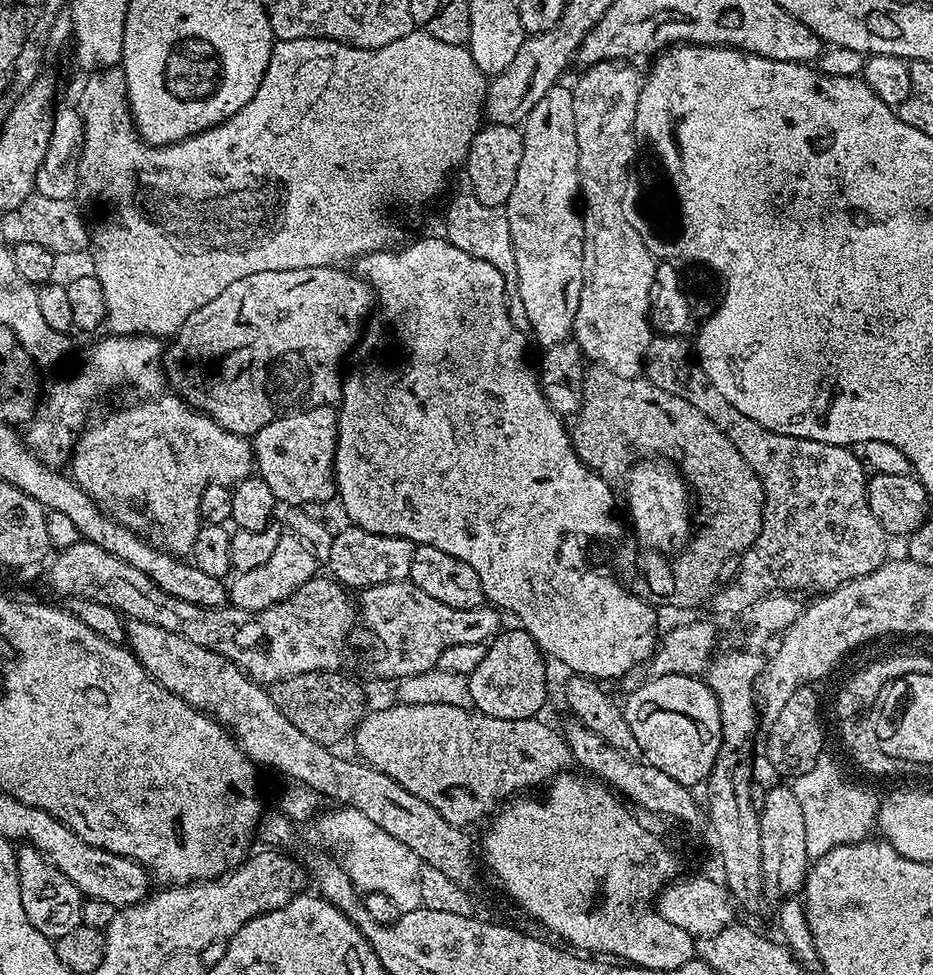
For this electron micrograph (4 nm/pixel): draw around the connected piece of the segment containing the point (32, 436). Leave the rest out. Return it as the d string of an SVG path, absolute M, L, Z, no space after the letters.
M108 334L108 337L98 341L89 350L80 370L63 383L58 382L53 386L46 407L41 407L39 414L27 427L28 432L25 431L24 440L28 448L49 467L65 467L79 443L82 429L87 425L86 420L97 404L100 392L127 385L138 390L143 397L155 398L165 391L168 383L161 362L163 353L163 341L154 336Z

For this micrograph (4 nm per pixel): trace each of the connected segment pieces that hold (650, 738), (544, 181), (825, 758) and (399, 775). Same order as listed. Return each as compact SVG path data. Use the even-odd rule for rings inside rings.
M653 676L645 681L622 704L626 722L630 722L630 731L634 733L634 742L638 742L640 747L640 756L658 770L662 770L662 774L670 774L674 782L685 784L691 789L695 789L696 784L703 785L712 773L722 738L722 718L715 694L708 689L703 679L695 676Z
M560 86L549 87L537 99L536 105L524 119L522 166L518 166L518 178L514 181L514 190L510 190L510 198L502 206L510 222L510 236L514 238L516 262L514 279L516 279L516 288L520 291L520 304L528 315L528 324L532 327L541 349L554 346L573 335L586 271L584 217L578 211L578 197L581 195L580 167L572 90L568 86L556 87Z
M821 753L814 766L792 782L805 819L806 854L812 862L820 860L839 844L855 844L867 839L867 830L873 829L879 812L879 795L846 782L837 762L829 754Z
M392 702L389 708L380 708L377 712L374 712L374 710L369 711L354 731L355 740L356 748L360 751L358 753L359 757L365 763L382 770L382 774L394 778L394 782L398 782L398 786L410 790L410 794L422 798L422 802L430 802L430 806L434 806L434 810L438 810L438 814L442 814L442 818L446 818L446 822L455 824L456 827L462 829L467 829L469 827L468 824L476 824L479 820L485 819L484 821L487 821L509 798L515 797L517 794L527 793L524 792L527 788L536 788L539 784L541 786L547 785L557 774L567 773L571 769L568 767L573 767L574 764L572 752L568 749L568 743L565 742L563 735L557 729L555 732L550 725L543 724L540 718L531 720L494 718L493 716L487 716L484 712L477 712L471 707L459 708L458 706L446 706L445 704L418 706L417 704Z

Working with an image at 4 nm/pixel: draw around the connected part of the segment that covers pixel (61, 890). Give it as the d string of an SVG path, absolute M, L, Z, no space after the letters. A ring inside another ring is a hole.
M24 846L19 849L16 865L20 871L20 889L22 890L22 906L26 912L27 920L44 937L55 940L78 928L82 922L81 906L84 897L58 870L52 865L51 860L46 856L39 855L35 848Z

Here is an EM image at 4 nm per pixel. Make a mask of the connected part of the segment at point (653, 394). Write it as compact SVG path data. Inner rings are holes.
M592 366L584 373L584 387L580 389L580 410L575 413L576 425L571 425L572 445L583 464L588 465L599 476L612 478L615 472L627 473L637 462L645 458L676 458L680 455L678 467L686 477L694 493L694 531L686 547L675 557L671 571L676 574L676 584L680 584L680 596L684 600L696 600L696 596L705 596L704 588L717 587L716 579L724 568L724 560L732 555L742 554L760 536L764 517L764 491L758 474L738 454L738 446L702 410L690 406L686 398L670 394L654 386L646 378L619 376L609 370Z

